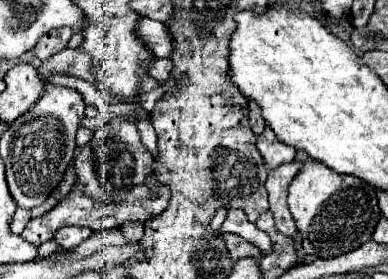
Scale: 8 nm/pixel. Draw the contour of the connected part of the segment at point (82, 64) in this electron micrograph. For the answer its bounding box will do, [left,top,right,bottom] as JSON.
[39,48,91,82]

